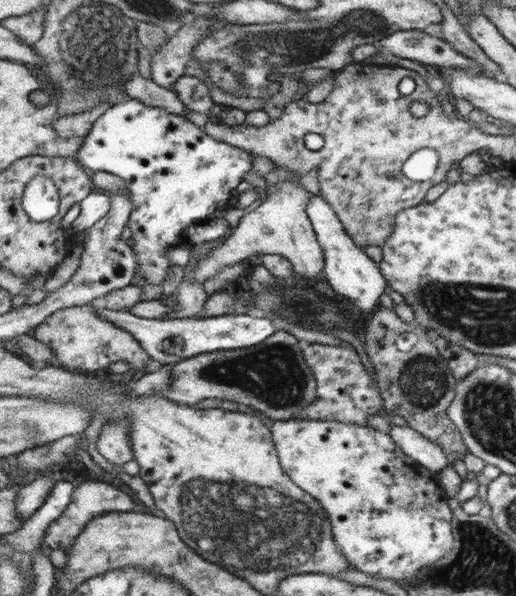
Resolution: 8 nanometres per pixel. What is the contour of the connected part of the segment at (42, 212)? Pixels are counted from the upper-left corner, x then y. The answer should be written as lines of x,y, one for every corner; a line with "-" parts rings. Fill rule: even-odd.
40,174
26,189
26,211
35,222
48,222
61,212
61,193
58,183

